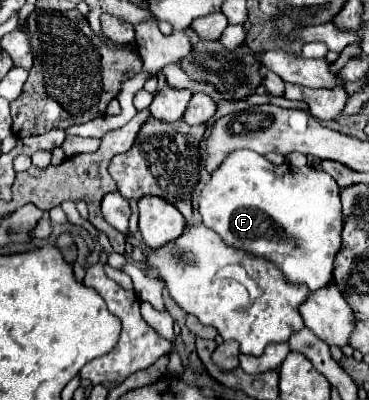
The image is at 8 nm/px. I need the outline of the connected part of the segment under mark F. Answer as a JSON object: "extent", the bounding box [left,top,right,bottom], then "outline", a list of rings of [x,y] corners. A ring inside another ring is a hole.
{"extent":[197,149,343,291],"outline":[[[247,149],[233,151],[213,171],[209,183],[203,187],[197,201],[197,211],[203,219],[203,225],[219,233],[227,245],[275,261],[291,283],[303,283],[311,291],[315,291],[319,287],[325,287],[333,279],[331,271],[333,271],[335,255],[341,249],[343,221],[341,221],[339,185],[325,171],[315,169],[311,165],[299,169],[293,167],[285,169],[285,163],[273,165],[255,151],[247,151]],[[329,235],[331,235],[331,255],[323,253],[327,251]]]}

